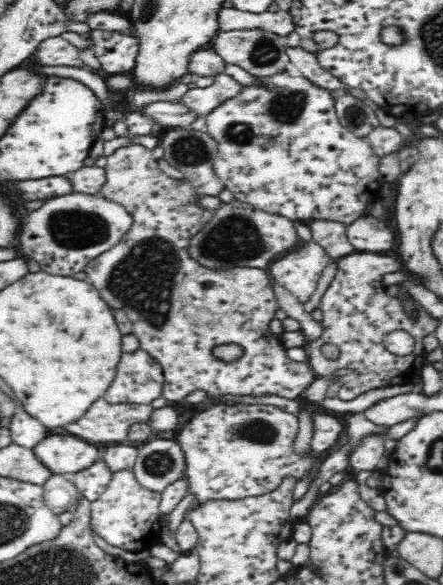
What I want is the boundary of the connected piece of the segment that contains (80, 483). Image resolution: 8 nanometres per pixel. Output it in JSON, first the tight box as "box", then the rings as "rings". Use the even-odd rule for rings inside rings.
{"box":[68,460,112,502],"rings":[[[100,460],[95,465],[88,466],[88,469],[68,475],[68,478],[83,497],[92,502],[96,501],[101,493],[104,493],[104,489],[108,487],[108,483],[112,479],[112,472],[106,463]]]}

